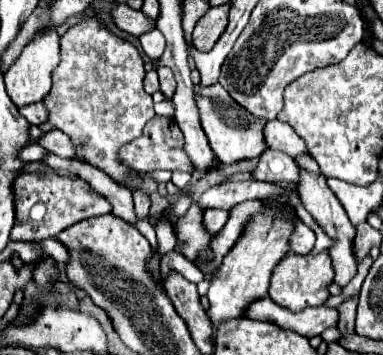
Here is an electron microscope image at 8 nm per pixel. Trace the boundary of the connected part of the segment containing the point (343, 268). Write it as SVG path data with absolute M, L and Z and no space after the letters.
M300 154L300 158L294 158L296 164L300 166L300 184L298 184L298 194L300 194L300 200L302 200L302 206L312 214L312 218L316 220L316 224L326 232L326 236L332 240L332 246L328 248L328 254L332 258L332 266L334 266L334 282L338 286L346 286L354 276L356 276L356 270L358 270L358 258L354 254L354 246L352 246L352 240L356 236L356 228L350 224L342 204L338 202L338 198L334 196L334 192L328 188L326 184L326 178L322 176L316 160L310 156L310 154Z

